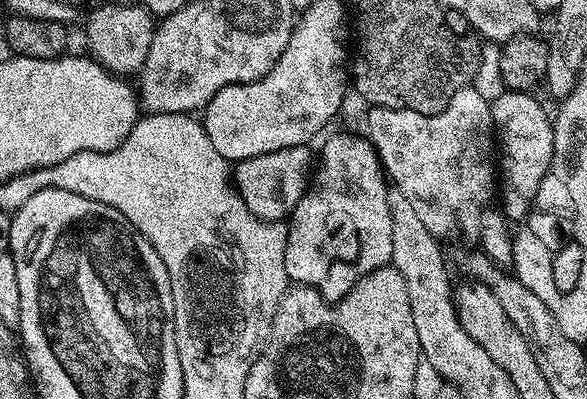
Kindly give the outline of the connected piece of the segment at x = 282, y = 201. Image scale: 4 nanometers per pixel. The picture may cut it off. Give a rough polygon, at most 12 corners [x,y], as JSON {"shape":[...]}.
{"shape":[[307,146],[249,156],[233,187],[253,215],[286,221],[309,187]]}

